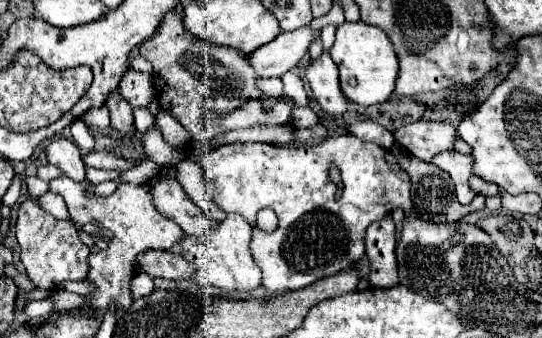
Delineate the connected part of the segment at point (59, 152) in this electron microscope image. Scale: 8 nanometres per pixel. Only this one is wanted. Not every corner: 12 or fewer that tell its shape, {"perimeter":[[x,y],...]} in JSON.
{"perimeter":[[66,137],[46,147],[50,165],[86,181],[80,149]]}

